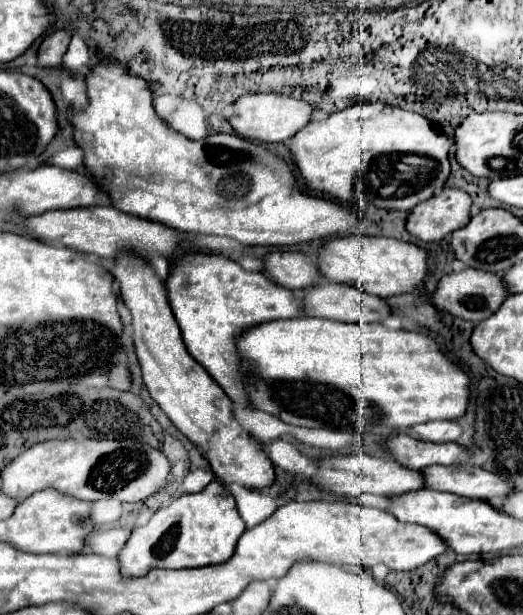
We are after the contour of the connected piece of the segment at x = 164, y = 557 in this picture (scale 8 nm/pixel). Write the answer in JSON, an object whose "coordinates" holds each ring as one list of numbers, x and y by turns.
{"coordinates":[[212,481,204,491,182,495,168,507,156,511,152,519,136,527,128,545,118,555,122,577,144,577,152,569,196,568,224,563,234,554,240,535,246,531,238,515,234,497,222,483]]}

